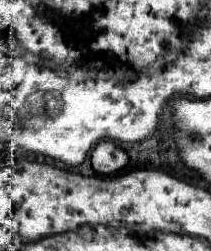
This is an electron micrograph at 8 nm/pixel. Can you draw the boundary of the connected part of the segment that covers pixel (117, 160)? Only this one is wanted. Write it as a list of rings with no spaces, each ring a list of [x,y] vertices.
[[[102,142],[94,148],[92,152],[92,168],[98,174],[114,174],[118,170],[122,170],[128,164],[128,154],[112,144],[112,142]]]

